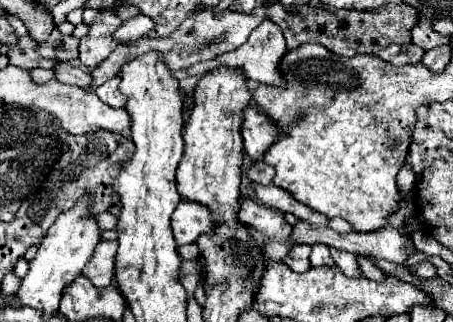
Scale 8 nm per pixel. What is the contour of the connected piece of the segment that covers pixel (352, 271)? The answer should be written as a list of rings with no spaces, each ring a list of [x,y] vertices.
[[[332,249],[332,257],[336,259],[336,265],[342,267],[344,275],[348,275],[348,277],[362,277],[356,255],[350,255],[350,253],[346,253],[346,251],[336,251],[336,249]]]

